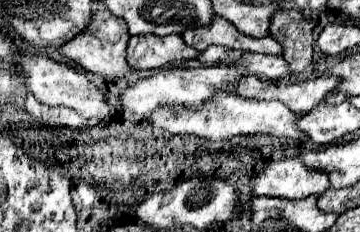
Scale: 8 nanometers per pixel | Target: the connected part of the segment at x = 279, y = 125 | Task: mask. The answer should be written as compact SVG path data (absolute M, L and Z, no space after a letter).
M217 90L215 96L209 98L209 102L205 102L199 108L171 108L171 106L163 106L159 110L153 112L151 124L157 128L163 128L173 134L193 134L193 136L201 136L207 140L227 140L233 136L241 136L241 134L271 134L271 136L287 136L287 138L299 138L299 140L307 140L305 134L301 134L295 126L295 120L301 114L293 114L285 104L281 102L265 102L265 100L247 100L235 94L227 94L223 90Z

